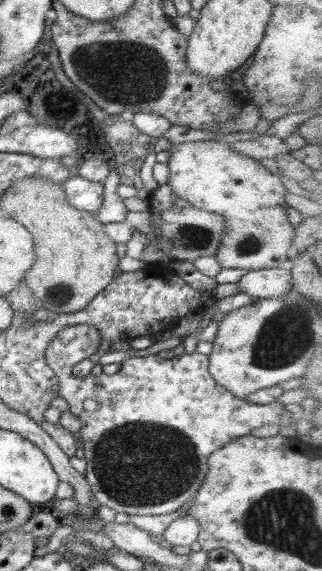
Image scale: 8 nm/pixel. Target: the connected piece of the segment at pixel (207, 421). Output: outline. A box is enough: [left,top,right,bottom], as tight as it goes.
[45,324,288,515]

